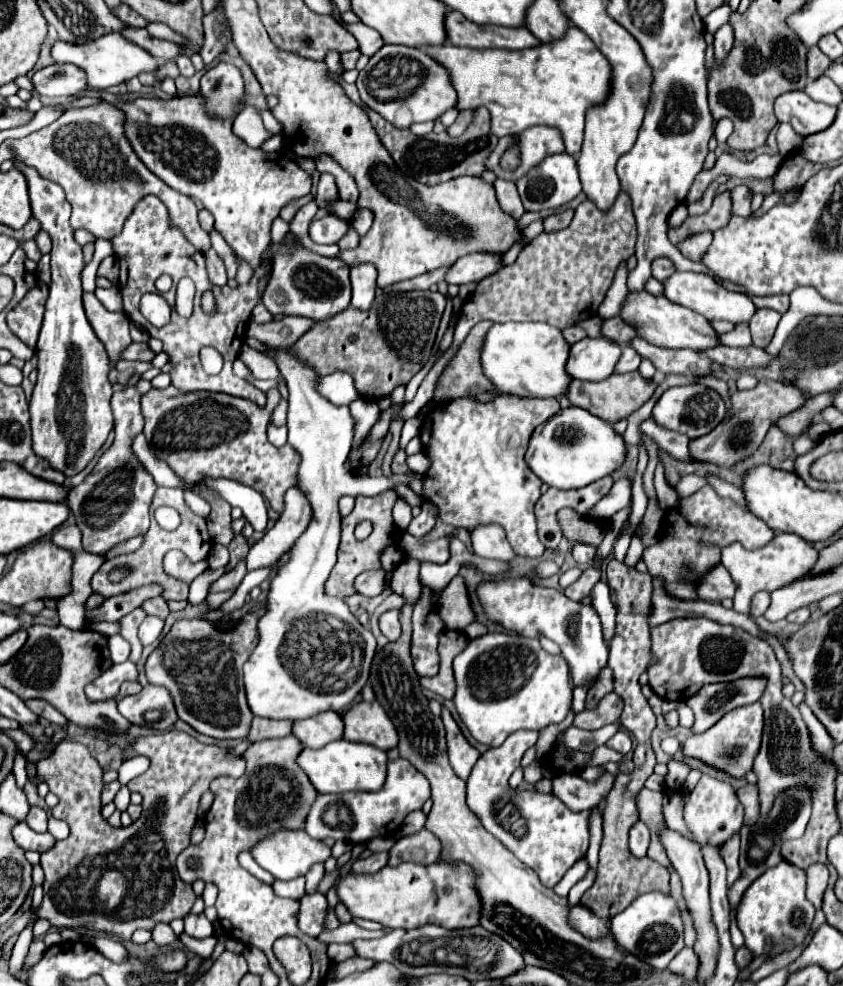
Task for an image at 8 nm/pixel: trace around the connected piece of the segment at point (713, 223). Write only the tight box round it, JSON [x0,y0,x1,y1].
[669,189,733,245]

